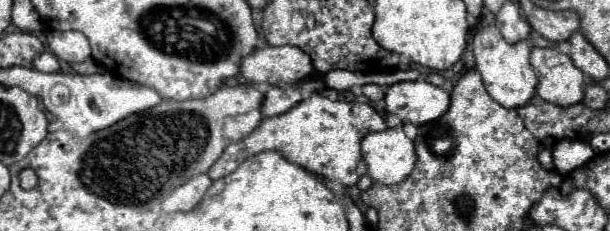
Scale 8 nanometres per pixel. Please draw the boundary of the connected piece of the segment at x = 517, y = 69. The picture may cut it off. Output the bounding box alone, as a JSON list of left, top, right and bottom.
[473,25,537,109]

